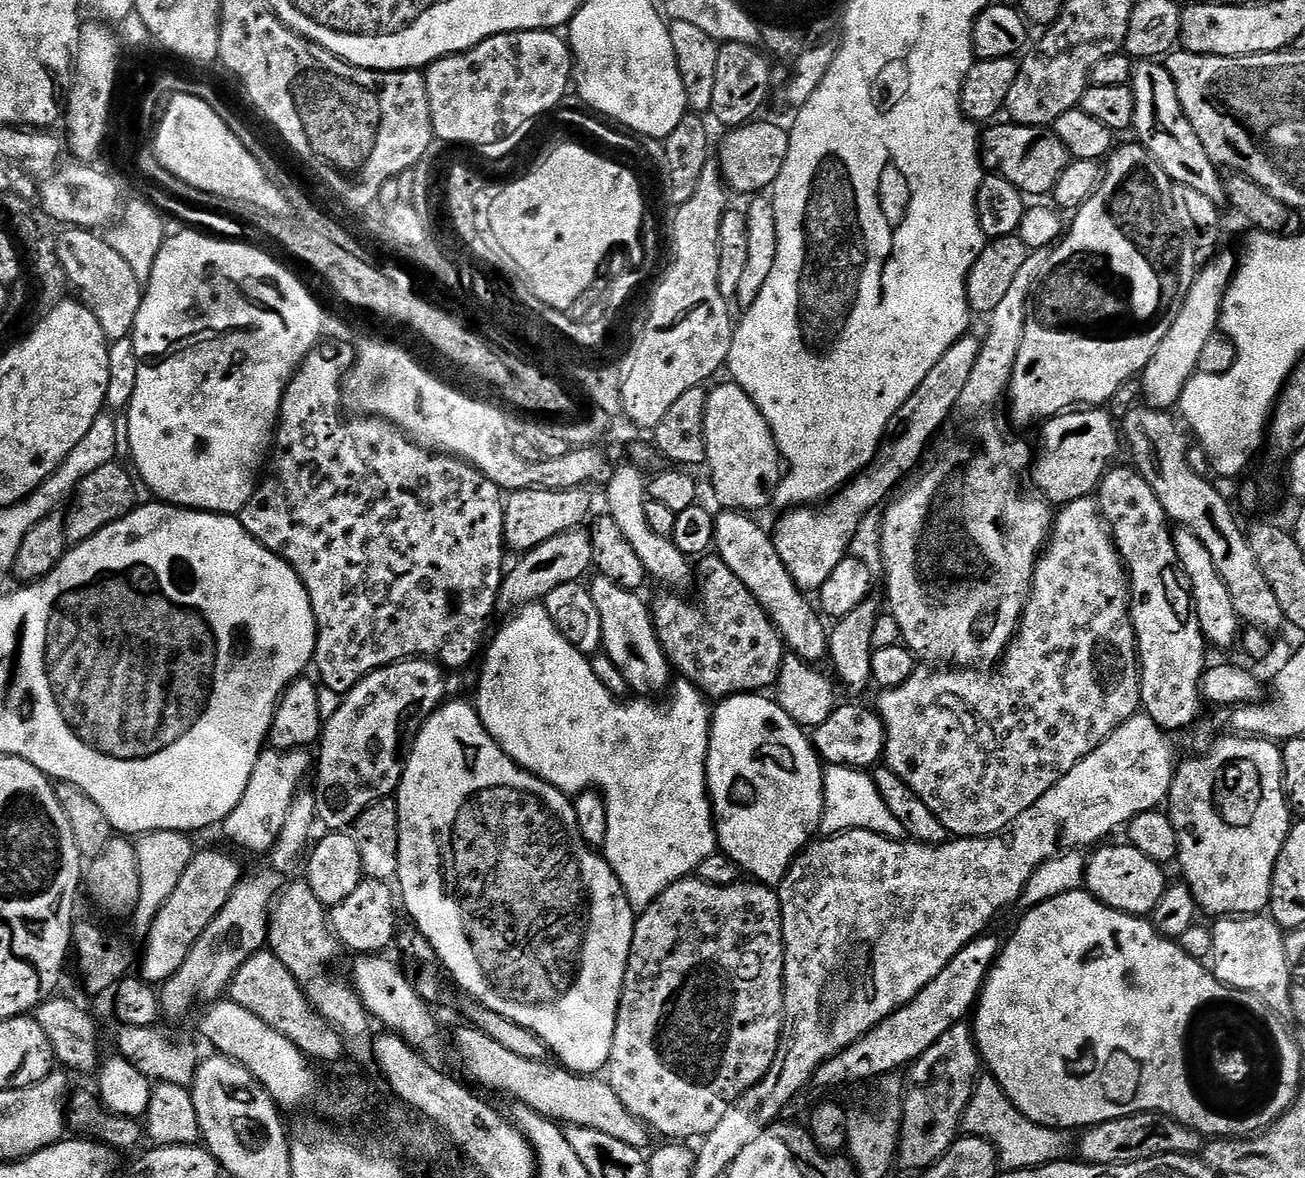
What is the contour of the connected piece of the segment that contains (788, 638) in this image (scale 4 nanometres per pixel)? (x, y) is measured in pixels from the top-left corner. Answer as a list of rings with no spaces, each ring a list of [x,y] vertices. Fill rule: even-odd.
[[[724,510],[716,516],[716,542],[714,545],[715,555],[722,558],[722,562],[726,562],[726,566],[730,566],[730,570],[734,570],[734,574],[738,574],[738,578],[742,578],[742,586],[746,586],[746,590],[750,590],[750,594],[754,594],[754,598],[758,598],[758,602],[766,610],[766,614],[772,620],[772,624],[778,630],[778,634],[786,645],[787,651],[793,656],[802,658],[809,662],[820,662],[823,656],[827,657],[830,652],[829,637],[830,628],[826,623],[825,617],[818,611],[817,605],[812,604],[807,595],[801,592],[799,586],[794,582],[794,578],[790,578],[790,570],[786,570],[786,566],[782,562],[782,558],[778,558],[778,550],[776,549],[775,539],[760,524],[755,524],[751,515],[737,512],[735,510]]]

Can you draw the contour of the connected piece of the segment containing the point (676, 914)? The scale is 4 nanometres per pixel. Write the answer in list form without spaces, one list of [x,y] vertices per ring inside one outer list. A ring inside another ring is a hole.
[[[698,878],[674,882],[648,908],[636,917],[636,929],[630,946],[630,958],[624,975],[624,989],[620,995],[620,1009],[614,1026],[610,1058],[606,1069],[608,1085],[622,1098],[622,1106],[648,1125],[660,1138],[672,1142],[688,1142],[691,1136],[703,1138],[722,1122],[726,1110],[748,1088],[764,1077],[774,1062],[784,1029],[784,931],[780,913],[780,897],[769,885],[759,882],[737,882],[730,886],[710,886]]]

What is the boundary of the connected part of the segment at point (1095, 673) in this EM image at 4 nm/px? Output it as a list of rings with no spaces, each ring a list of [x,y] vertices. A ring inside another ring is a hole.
[[[1083,496],[1074,502],[1063,505],[1055,513],[1052,525],[1052,535],[1036,561],[1036,570],[1032,579],[1032,597],[1024,608],[1024,615],[1020,618],[1020,631],[1015,640],[1008,646],[1002,661],[995,670],[977,670],[966,668],[963,670],[940,670],[944,672],[917,671],[904,685],[881,691],[878,711],[884,719],[884,729],[888,742],[884,747],[886,767],[898,774],[930,810],[938,817],[938,822],[946,826],[949,834],[956,838],[969,836],[998,836],[1008,831],[1050,786],[1062,782],[1086,754],[1094,754],[1114,730],[1118,730],[1130,717],[1141,711],[1140,703],[1140,654],[1136,651],[1136,635],[1130,618],[1128,605],[1128,569],[1120,559],[1120,551],[1116,548],[1116,541],[1112,539],[1111,531],[1100,515],[1099,503],[1092,496]]]

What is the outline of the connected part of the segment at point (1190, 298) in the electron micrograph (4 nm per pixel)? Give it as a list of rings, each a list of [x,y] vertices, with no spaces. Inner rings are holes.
[[[1220,252],[1205,268],[1203,265],[1197,271],[1184,299],[1182,310],[1178,310],[1178,318],[1174,318],[1174,326],[1166,330],[1166,338],[1158,342],[1154,358],[1150,358],[1139,377],[1138,384],[1144,387],[1143,403],[1147,407],[1172,410],[1179,405],[1186,382],[1190,382],[1190,378],[1197,373],[1198,357],[1206,347],[1206,338],[1210,338],[1220,328],[1220,307],[1232,277],[1236,275],[1237,267],[1236,254]]]

